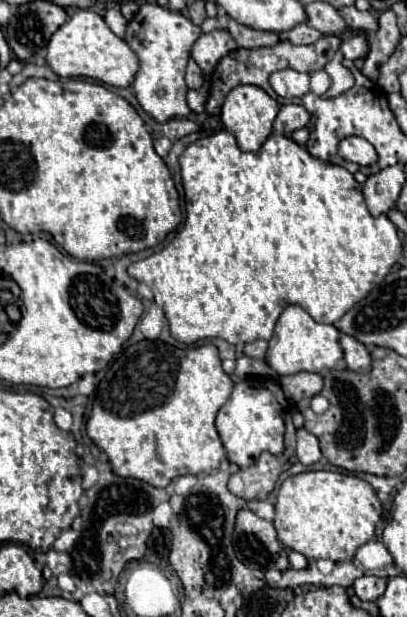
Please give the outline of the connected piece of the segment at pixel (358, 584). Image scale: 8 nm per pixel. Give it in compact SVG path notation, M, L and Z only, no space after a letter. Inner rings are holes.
M363 575L353 583L353 589L361 601L375 601L377 597L383 595L385 587L387 587L387 579L375 575Z

